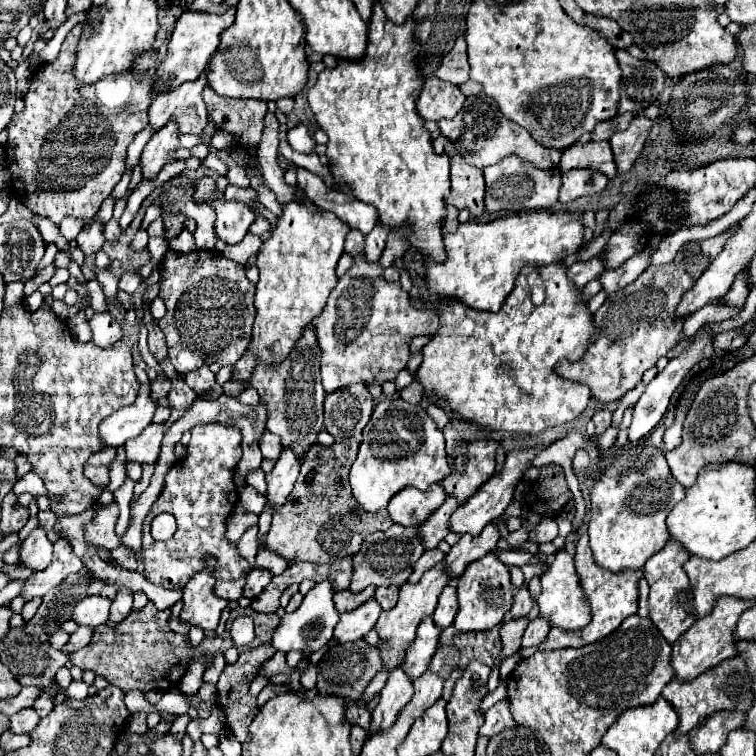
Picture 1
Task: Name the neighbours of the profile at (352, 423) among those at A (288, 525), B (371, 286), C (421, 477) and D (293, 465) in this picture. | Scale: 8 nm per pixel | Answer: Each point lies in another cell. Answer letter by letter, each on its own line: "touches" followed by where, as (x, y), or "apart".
A: touches (348, 437)
B: touches (347, 385)
C: touches (366, 424)
D: apart

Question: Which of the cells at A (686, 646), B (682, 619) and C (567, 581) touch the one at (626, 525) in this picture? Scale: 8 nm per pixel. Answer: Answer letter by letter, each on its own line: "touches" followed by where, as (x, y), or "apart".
A: apart
B: touches (655, 553)
C: apart

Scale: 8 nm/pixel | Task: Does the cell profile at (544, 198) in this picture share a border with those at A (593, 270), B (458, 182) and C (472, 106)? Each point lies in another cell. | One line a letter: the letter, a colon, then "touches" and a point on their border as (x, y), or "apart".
A: apart
B: touches (485, 189)
C: touches (522, 159)

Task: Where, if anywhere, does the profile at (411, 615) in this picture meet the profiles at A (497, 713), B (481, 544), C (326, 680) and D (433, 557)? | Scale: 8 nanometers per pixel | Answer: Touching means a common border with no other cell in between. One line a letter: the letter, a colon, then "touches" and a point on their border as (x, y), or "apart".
A: apart
B: touches (449, 570)
C: touches (381, 656)
D: touches (424, 573)

